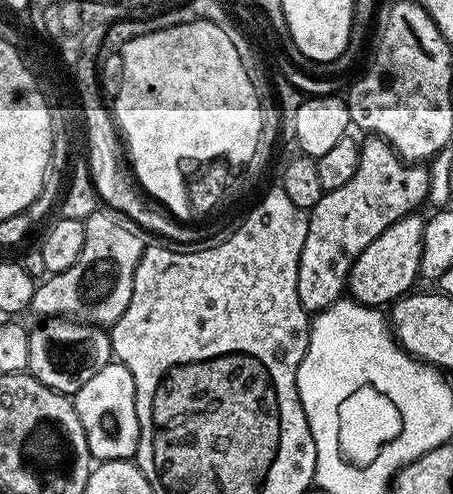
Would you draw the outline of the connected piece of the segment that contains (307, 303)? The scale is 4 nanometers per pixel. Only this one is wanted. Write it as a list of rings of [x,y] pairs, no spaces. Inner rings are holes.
[[[367,135],[364,138],[359,146],[359,162],[353,179],[349,179],[345,187],[337,187],[337,191],[324,192],[323,198],[309,210],[309,231],[305,235],[305,247],[301,247],[297,295],[301,299],[301,307],[311,315],[328,309],[334,301],[344,296],[347,276],[357,255],[361,255],[361,251],[365,251],[365,247],[369,247],[369,243],[373,243],[381,231],[397,223],[397,219],[416,212],[431,189],[431,177],[423,170],[426,168],[422,164],[402,160],[391,144],[381,137]]]

